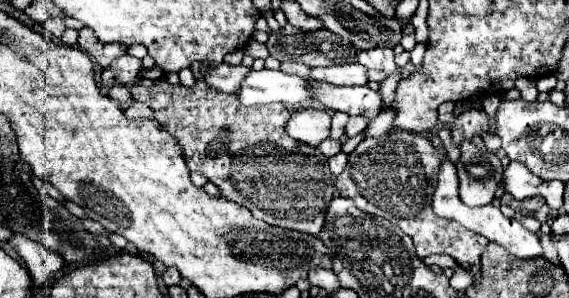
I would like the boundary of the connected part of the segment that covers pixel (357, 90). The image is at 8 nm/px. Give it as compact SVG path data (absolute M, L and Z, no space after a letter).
M309 79L315 87L315 101L325 109L343 111L349 115L365 115L369 121L377 117L381 109L381 95L369 87L335 87L317 79Z

